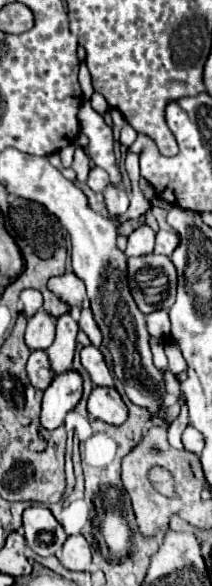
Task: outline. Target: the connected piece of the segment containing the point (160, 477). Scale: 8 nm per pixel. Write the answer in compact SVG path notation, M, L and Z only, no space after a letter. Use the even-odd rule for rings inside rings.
M154 467L148 477L150 477L150 481L152 481L156 487L170 487L170 489L174 491L174 477L172 477L166 469Z

